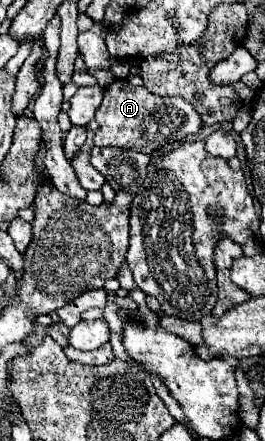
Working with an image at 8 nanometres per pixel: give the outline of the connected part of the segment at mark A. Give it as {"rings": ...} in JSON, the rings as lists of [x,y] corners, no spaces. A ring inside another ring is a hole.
{"rings":[[[116,79],[106,87],[104,101],[96,111],[96,121],[100,125],[94,139],[98,147],[128,147],[140,153],[152,153],[172,141],[182,141],[202,127],[196,109],[182,97],[154,95],[144,85],[136,87],[126,79]]]}

